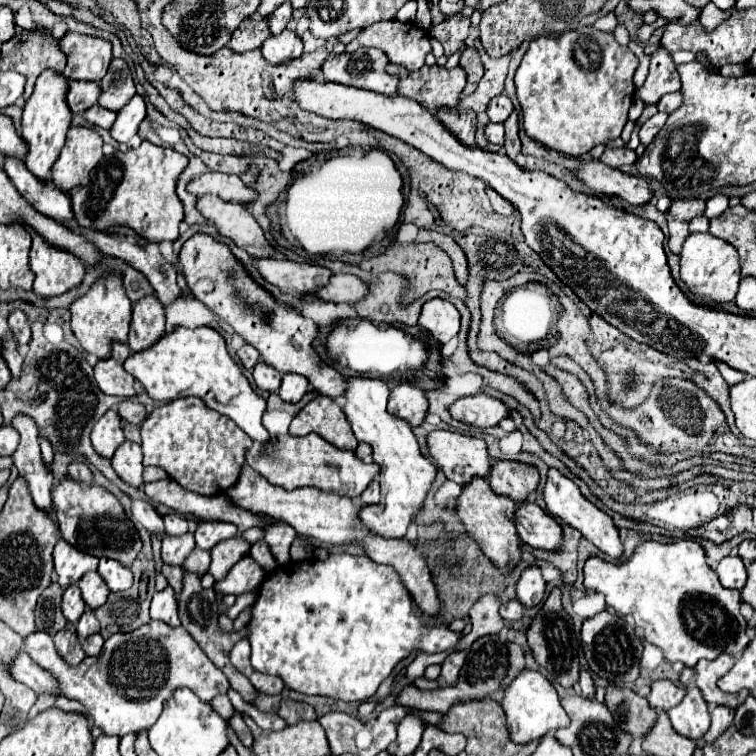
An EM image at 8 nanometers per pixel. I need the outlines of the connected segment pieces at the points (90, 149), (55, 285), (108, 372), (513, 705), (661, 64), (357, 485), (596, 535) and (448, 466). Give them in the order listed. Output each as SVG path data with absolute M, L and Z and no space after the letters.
M70 127L66 145L52 169L56 189L70 193L74 187L88 183L88 173L102 159L102 139L94 129Z
M42 237L32 239L30 271L36 275L34 293L40 299L58 297L74 287L80 287L84 279L84 265L70 257L70 253L58 253L50 245L42 245Z
M114 343L112 357L106 361L98 361L98 365L94 367L94 375L102 393L118 397L134 397L140 393L140 385L136 383L136 379L122 367L126 357L130 357L130 347L126 343Z
M530 669L520 671L516 679L504 689L504 697L500 705L506 713L506 727L510 733L510 741L514 743L528 743L540 739L546 733L554 733L554 729L560 729L568 721L566 711L562 709L558 693L552 687L552 683L542 673Z
M660 47L650 59L650 73L644 85L636 91L636 99L644 101L644 105L656 105L662 95L674 93L680 89L678 71L664 47Z
M314 433L306 437L292 437L292 435L278 437L278 443L272 447L272 451L262 451L258 459L248 455L248 465L254 467L272 485L280 485L288 491L298 489L298 487L318 487L322 491L342 493L350 499L360 497L362 491L370 485L370 481L378 473L376 463L358 461L354 453L334 447Z
M550 469L550 471L548 471L548 483L546 483L546 487L544 487L544 501L546 501L548 513L550 513L552 517L556 517L556 519L564 521L566 525L578 529L578 531L582 533L582 537L588 539L588 541L590 541L594 547L598 547L602 553L610 555L610 557L616 559L616 561L622 557L624 545L622 545L622 541L620 541L620 537L618 537L618 529L614 527L612 519L610 519L604 511L600 511L598 507L594 507L588 499L584 499L582 493L580 493L580 489L578 489L570 479L566 479L560 471L556 471L556 469Z
M432 431L428 435L428 449L444 475L462 487L474 477L490 475L490 457L484 439L450 431Z

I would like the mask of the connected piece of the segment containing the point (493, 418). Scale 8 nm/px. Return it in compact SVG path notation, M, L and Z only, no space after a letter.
M478 393L454 401L450 405L450 417L474 427L494 427L498 421L508 417L508 409L498 399Z

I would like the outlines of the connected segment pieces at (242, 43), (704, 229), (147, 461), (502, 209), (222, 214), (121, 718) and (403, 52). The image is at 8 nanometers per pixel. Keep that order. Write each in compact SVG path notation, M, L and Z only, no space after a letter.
M248 19L248 21L242 21L242 25L232 33L228 47L234 53L246 53L262 47L262 43L270 35L272 33L268 29L268 19Z
M705 216L695 217L689 223L689 232L692 233L708 233L709 219Z
M190 397L154 409L144 419L140 433L144 465L164 469L178 485L206 497L220 495L236 483L240 469L246 465L246 451L252 447L250 437L234 421Z
M486 189L486 193L488 193L488 197L490 197L490 203L492 203L492 207L494 207L494 211L496 213L500 213L500 215L512 215L514 213L514 209L512 209L512 205L504 199L504 197L500 197L498 193L494 193L494 189Z
M200 195L196 209L216 227L222 237L232 239L252 257L272 257L272 245L266 241L264 231L244 205L222 201L216 195Z
M150 621L136 631L112 635L98 657L86 657L78 667L70 667L58 655L48 633L36 631L26 637L24 651L58 681L58 689L66 699L76 699L90 711L94 725L100 727L104 735L124 737L126 733L150 729L158 713L162 713L166 697L178 687L188 687L202 701L210 701L230 687L224 673L214 667L184 627L170 629L162 625L162 621Z
M380 21L378 25L370 25L366 27L354 41L350 41L346 45L346 53L354 53L360 47L376 47L380 51L384 51L388 55L388 61L394 65L402 65L408 71L418 71L420 67L424 67L424 57L432 51L430 45L430 35L416 27L414 23L402 23L402 21Z

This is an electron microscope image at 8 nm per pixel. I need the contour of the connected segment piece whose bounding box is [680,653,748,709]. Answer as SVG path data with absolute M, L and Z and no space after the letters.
M720 655L714 661L698 661L698 665L694 669L684 669L680 673L680 683L684 687L688 685L696 685L702 691L702 697L706 703L716 703L716 705L726 705L726 707L738 707L748 693L740 691L740 693L722 693L716 685L716 681L734 665L734 657L730 655Z

